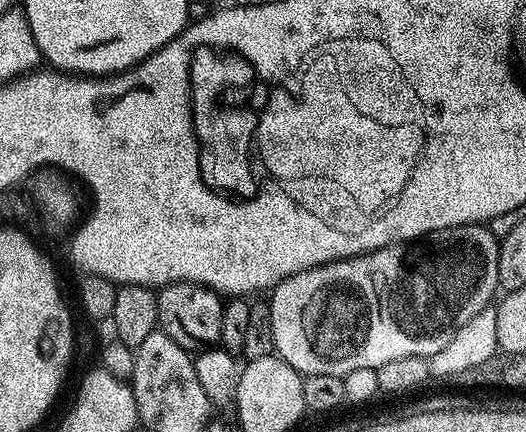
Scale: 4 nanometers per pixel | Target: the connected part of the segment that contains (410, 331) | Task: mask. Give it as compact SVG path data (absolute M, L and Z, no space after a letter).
M473 224L455 226L449 230L435 230L434 233L428 234L424 238L417 238L414 242L402 242L381 250L373 250L370 254L360 254L356 258L343 258L340 262L328 262L324 266L315 266L306 272L298 272L294 276L282 280L270 291L268 311L270 312L272 345L275 353L282 360L286 360L286 364L290 364L290 368L294 368L302 376L310 374L343 376L354 372L354 368L374 368L376 370L390 360L402 360L402 356L431 359L434 352L442 352L442 348L446 348L446 344L450 344L450 340L454 340L454 332L458 332L458 328L462 328L462 324L466 324L466 320L478 316L478 312L489 309L490 303L497 297L500 284L498 280L499 255L500 244L497 235L487 225Z

